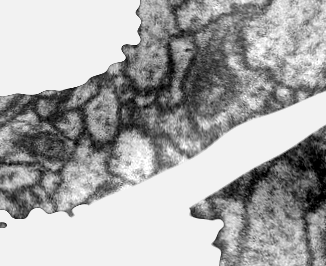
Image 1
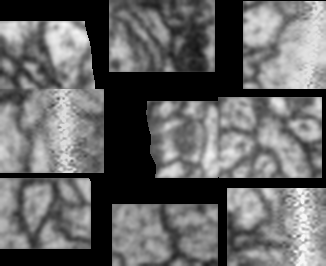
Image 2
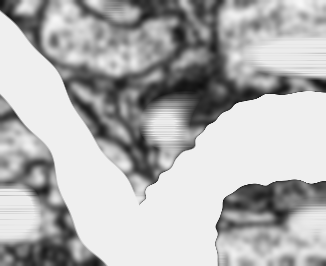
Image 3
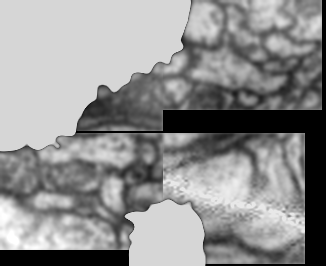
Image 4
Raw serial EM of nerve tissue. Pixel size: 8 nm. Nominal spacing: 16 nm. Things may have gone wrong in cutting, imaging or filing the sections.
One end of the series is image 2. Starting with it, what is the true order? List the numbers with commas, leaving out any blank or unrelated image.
2, 4, 1, 3

